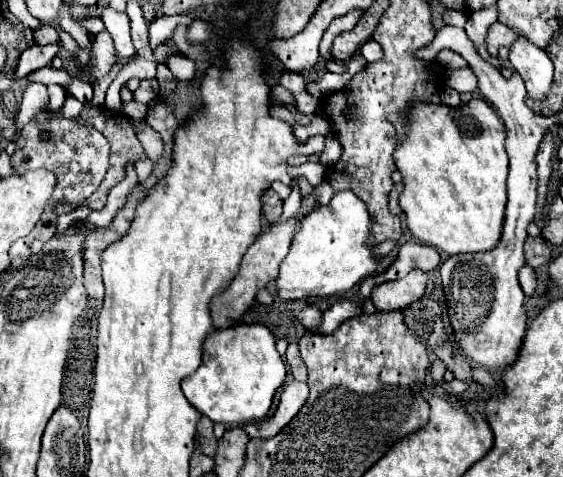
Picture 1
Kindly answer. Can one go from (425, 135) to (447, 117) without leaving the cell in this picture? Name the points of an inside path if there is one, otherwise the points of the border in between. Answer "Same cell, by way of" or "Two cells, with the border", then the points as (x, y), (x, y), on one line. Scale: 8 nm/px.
Same cell, by way of (435, 129)

